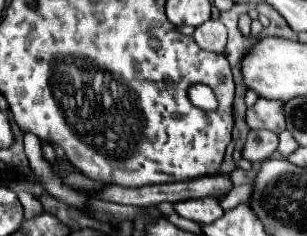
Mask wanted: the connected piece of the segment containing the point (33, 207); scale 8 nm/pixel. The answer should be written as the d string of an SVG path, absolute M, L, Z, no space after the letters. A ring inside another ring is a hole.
M29 192L28 195L18 195L18 199L22 204L25 219L29 220L30 218L33 218L33 216L44 212L41 203L33 198L32 194Z

